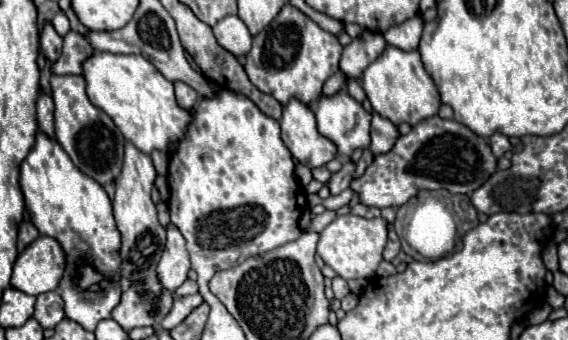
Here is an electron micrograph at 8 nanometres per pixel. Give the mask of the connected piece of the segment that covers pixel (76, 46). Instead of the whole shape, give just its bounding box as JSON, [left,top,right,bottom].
[50,32,92,74]

